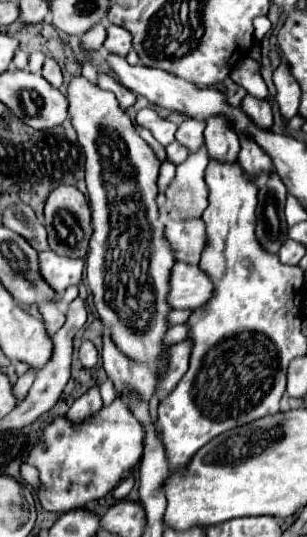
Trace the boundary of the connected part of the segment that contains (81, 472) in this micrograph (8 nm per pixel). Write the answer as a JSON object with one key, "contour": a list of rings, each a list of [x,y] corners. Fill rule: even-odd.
{"contour":[[[113,400],[111,406],[101,408],[93,418],[89,418],[79,432],[63,418],[53,420],[41,442],[29,454],[29,464],[39,470],[43,490],[39,492],[41,506],[49,512],[67,512],[75,506],[83,506],[89,500],[99,500],[111,492],[123,472],[131,470],[143,456],[145,426],[135,418],[135,414],[123,404]]]}

